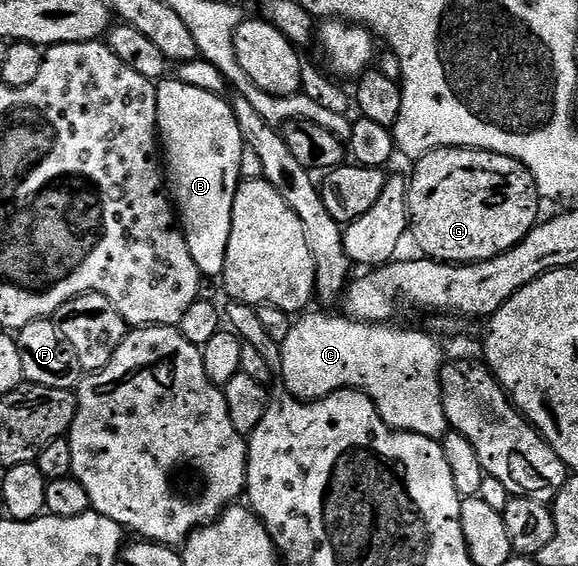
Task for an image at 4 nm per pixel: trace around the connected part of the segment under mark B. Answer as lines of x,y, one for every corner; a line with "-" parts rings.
164,79
156,85
156,98
156,127
162,146
162,161
166,166
166,188
174,202
178,224
190,247
190,259
198,263
198,271
205,278
219,278
226,267
226,247
230,243
234,199
242,184
240,164
245,147
244,133
238,127
231,104
224,97
210,95
210,91
198,91
198,87
190,87
181,81

